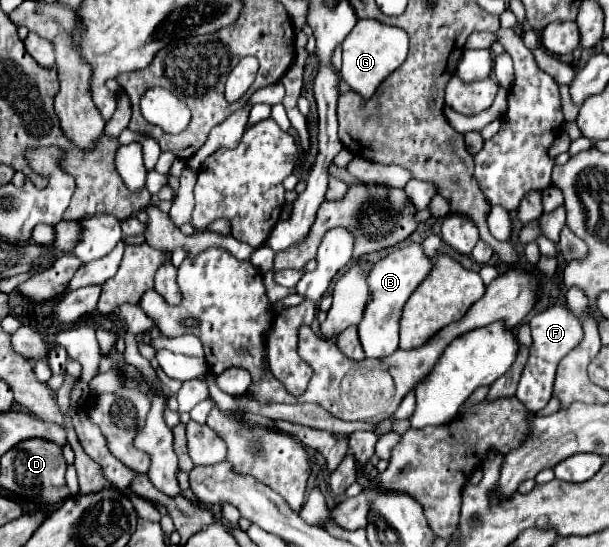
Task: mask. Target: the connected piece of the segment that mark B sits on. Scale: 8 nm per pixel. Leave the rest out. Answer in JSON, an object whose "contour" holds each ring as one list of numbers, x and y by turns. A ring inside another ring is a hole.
{"contour":[[412,243,402,249,394,249,386,259,372,265,366,283,370,289,370,299,364,307,364,317,358,323,358,337,364,347,366,357,388,357,398,349,398,321,402,315,402,307,412,295,412,291,420,285,422,279,432,269,432,261,422,253,418,243]]}

